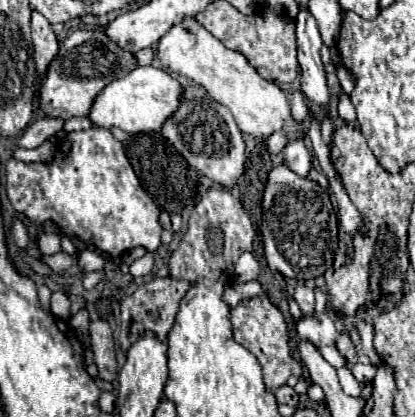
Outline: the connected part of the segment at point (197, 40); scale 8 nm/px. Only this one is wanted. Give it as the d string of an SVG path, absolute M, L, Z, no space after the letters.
M183 18L159 40L157 58L169 72L195 80L213 100L225 104L243 134L267 138L285 126L289 140L303 136L301 124L291 118L289 102L283 90L275 82L261 78L241 52L225 48L195 18Z

